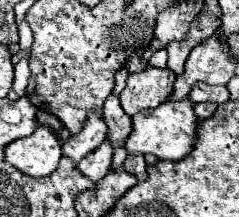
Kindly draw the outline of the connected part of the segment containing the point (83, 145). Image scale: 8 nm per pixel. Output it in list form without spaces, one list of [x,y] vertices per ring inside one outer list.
[[[89,111],[83,129],[77,135],[71,135],[65,141],[63,155],[69,157],[69,159],[73,159],[75,163],[79,163],[89,151],[97,149],[103,143],[105,135],[107,135],[107,123],[105,123],[105,119],[99,113]]]

